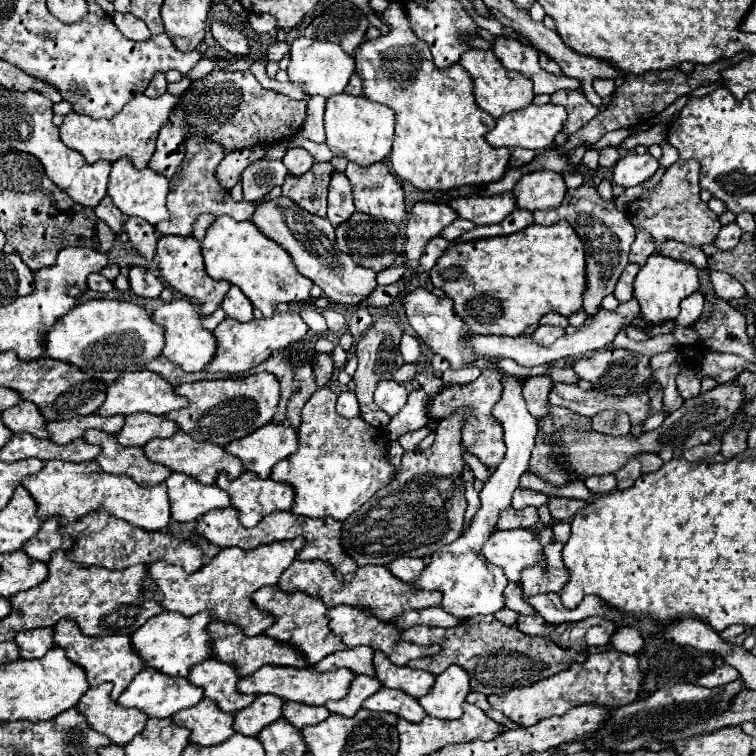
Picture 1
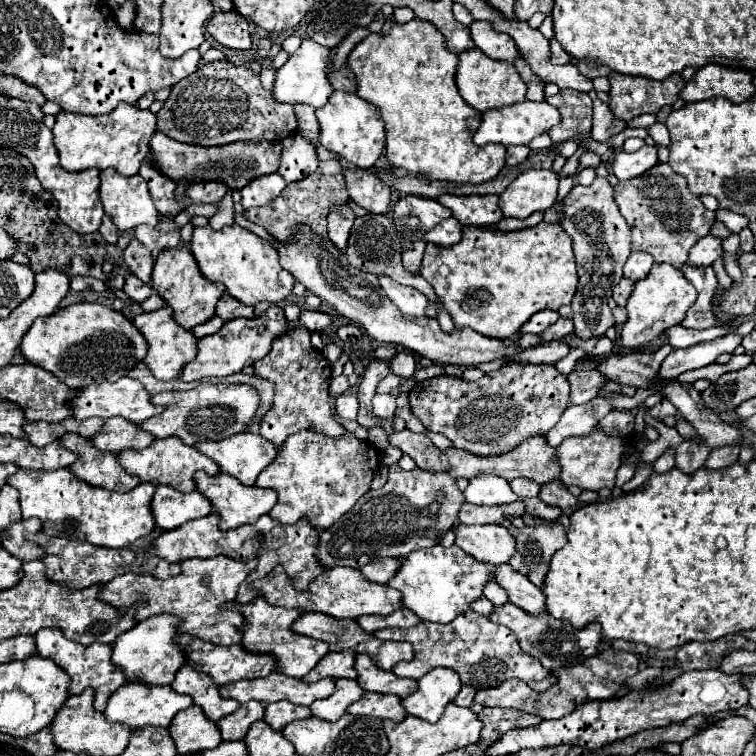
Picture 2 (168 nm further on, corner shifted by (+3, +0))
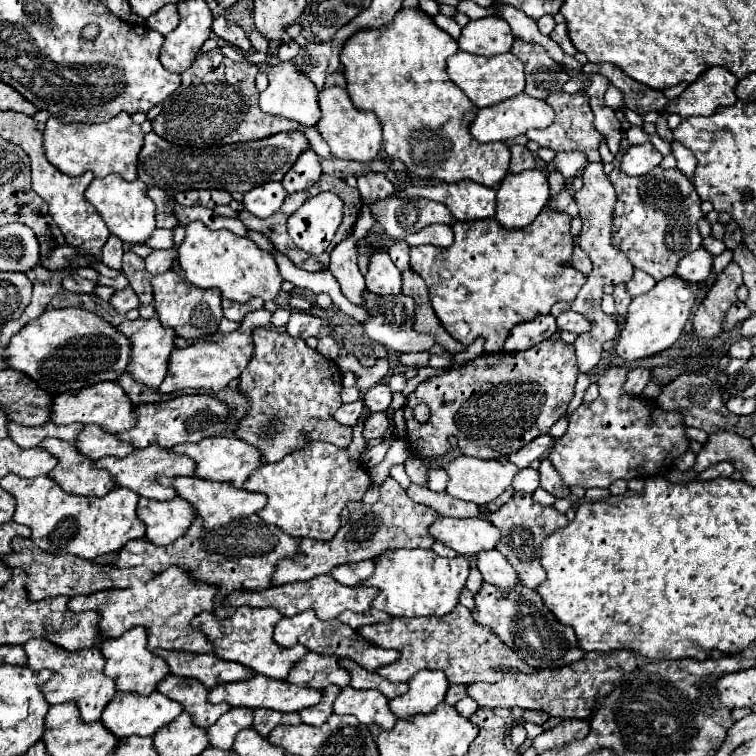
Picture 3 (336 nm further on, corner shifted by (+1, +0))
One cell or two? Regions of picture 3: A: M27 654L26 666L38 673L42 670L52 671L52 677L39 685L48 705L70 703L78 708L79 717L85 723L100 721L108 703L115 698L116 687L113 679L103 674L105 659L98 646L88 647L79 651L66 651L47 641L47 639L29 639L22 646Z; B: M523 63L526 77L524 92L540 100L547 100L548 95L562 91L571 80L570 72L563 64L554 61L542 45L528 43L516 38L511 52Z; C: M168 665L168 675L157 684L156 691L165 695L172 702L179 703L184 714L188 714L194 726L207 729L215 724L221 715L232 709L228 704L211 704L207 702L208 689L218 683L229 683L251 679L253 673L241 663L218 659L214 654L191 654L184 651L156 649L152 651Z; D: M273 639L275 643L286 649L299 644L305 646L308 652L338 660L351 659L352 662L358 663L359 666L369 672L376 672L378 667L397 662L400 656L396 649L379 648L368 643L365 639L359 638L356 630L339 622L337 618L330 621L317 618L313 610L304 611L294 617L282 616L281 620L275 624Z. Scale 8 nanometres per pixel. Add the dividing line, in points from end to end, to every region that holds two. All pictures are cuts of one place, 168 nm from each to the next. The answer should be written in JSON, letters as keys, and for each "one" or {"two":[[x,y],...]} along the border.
{"A":"one","B":"one","C":{"two":[[168,674],[172,673],[177,677],[196,678],[207,689]]},"D":"one"}

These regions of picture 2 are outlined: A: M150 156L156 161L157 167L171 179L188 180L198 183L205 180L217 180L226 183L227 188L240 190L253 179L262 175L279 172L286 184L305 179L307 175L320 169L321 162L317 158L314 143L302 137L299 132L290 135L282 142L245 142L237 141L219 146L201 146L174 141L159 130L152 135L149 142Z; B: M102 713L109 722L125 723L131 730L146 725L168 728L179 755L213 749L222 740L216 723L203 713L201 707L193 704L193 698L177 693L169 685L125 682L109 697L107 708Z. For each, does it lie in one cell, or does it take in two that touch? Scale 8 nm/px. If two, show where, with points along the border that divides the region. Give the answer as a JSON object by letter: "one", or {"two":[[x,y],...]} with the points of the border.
{"A":{"two":[[280,142],[279,157],[278,171]]},"B":{"two":[[193,704],[181,710],[171,720],[168,728]]}}

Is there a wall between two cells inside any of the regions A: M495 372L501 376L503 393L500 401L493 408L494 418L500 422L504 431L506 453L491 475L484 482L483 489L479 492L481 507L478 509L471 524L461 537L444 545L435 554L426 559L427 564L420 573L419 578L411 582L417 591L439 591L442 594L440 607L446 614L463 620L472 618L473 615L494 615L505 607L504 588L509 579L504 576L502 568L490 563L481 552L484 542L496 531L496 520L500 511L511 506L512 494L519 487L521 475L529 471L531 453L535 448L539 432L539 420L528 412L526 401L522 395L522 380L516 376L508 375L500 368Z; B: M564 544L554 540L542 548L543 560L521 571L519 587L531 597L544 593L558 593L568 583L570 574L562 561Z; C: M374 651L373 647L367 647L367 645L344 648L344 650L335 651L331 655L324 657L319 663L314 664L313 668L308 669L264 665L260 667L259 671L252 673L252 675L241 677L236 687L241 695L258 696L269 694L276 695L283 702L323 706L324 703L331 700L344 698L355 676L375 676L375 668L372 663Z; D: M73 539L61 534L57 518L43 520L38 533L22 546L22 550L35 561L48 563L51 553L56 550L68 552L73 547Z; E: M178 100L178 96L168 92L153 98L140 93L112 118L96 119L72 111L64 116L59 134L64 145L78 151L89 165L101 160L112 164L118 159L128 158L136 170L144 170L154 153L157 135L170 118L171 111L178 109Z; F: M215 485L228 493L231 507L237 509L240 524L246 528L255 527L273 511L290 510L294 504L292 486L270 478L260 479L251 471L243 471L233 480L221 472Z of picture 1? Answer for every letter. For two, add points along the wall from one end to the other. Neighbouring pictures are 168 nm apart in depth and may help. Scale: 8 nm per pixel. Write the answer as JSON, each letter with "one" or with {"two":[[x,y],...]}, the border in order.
{"A":"one","B":"one","C":{"two":[[313,668],[323,672],[344,667],[351,670],[355,675]]},"D":"one","E":"one","F":"one"}

